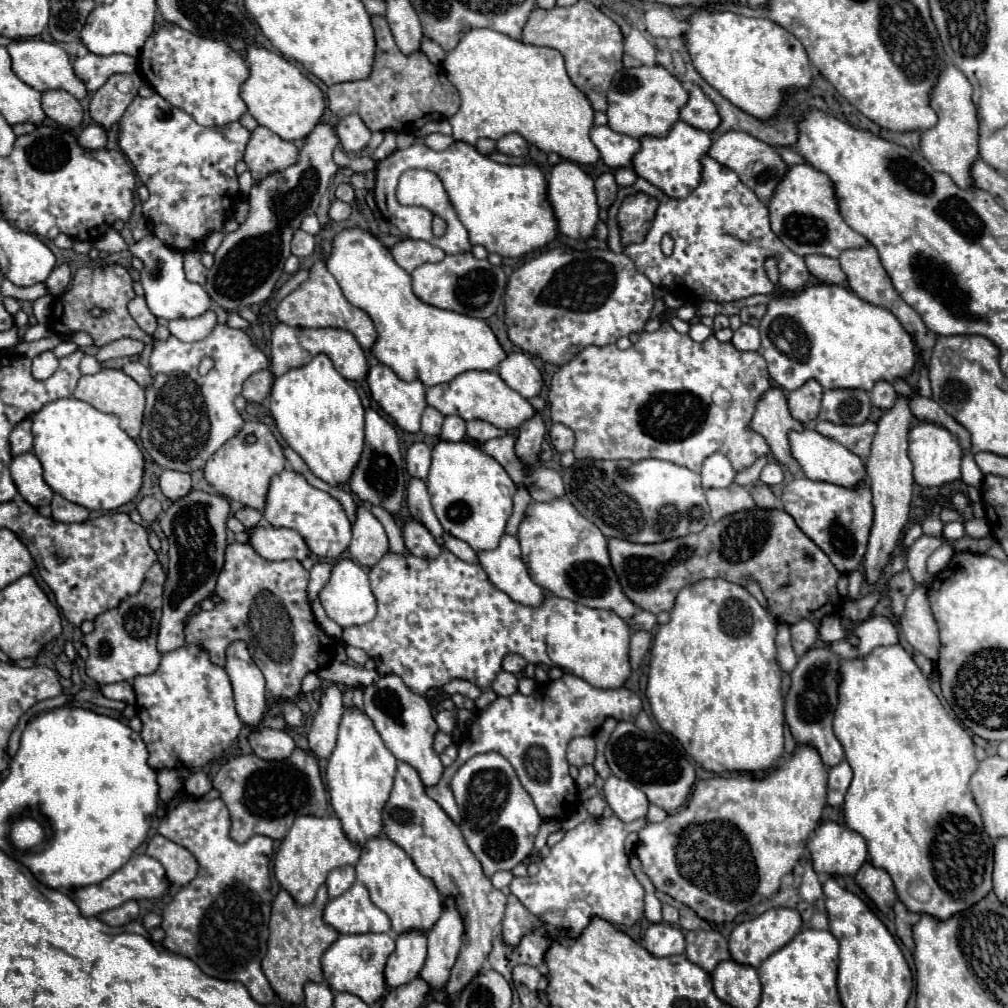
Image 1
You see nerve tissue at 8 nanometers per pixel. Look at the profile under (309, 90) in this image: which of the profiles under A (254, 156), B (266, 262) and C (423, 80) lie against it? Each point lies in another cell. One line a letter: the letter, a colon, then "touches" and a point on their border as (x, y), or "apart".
A: touches (277, 133)
B: touches (311, 131)
C: touches (324, 98)

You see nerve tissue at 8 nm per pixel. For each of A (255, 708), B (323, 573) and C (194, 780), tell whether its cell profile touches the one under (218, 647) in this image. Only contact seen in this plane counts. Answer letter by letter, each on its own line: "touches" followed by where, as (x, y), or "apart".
A: touches (252, 659)
B: touches (306, 588)
C: apart

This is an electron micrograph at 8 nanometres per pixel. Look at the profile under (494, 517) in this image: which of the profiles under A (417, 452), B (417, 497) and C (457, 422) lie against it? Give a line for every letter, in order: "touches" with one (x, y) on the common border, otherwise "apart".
A: touches (429, 465)
B: touches (433, 507)
C: touches (452, 441)

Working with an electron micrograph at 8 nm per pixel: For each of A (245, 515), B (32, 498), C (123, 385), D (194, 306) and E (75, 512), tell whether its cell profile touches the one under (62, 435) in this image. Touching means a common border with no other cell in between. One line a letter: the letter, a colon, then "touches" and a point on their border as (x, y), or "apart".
A: apart
B: touches (42, 472)
C: touches (108, 413)
D: apart
E: touches (73, 502)

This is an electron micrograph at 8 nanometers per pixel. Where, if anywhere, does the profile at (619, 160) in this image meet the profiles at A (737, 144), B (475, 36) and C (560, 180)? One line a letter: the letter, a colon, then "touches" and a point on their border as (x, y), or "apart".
A: apart
B: touches (592, 141)
C: apart

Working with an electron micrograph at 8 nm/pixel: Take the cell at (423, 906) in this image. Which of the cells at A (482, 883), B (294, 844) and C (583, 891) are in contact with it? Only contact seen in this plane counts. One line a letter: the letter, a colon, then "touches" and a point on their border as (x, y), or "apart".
A: touches (414, 863)
B: touches (359, 855)
C: apart

